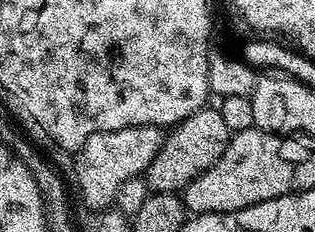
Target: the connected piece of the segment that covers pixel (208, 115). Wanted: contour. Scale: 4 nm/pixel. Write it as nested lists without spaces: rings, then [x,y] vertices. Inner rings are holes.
[[[205,107],[194,111],[186,119],[177,121],[171,126],[170,132],[164,138],[164,145],[154,155],[146,172],[147,188],[152,193],[175,193],[179,194],[206,167],[214,167],[218,159],[226,151],[229,139],[226,122],[222,120],[219,108]]]

